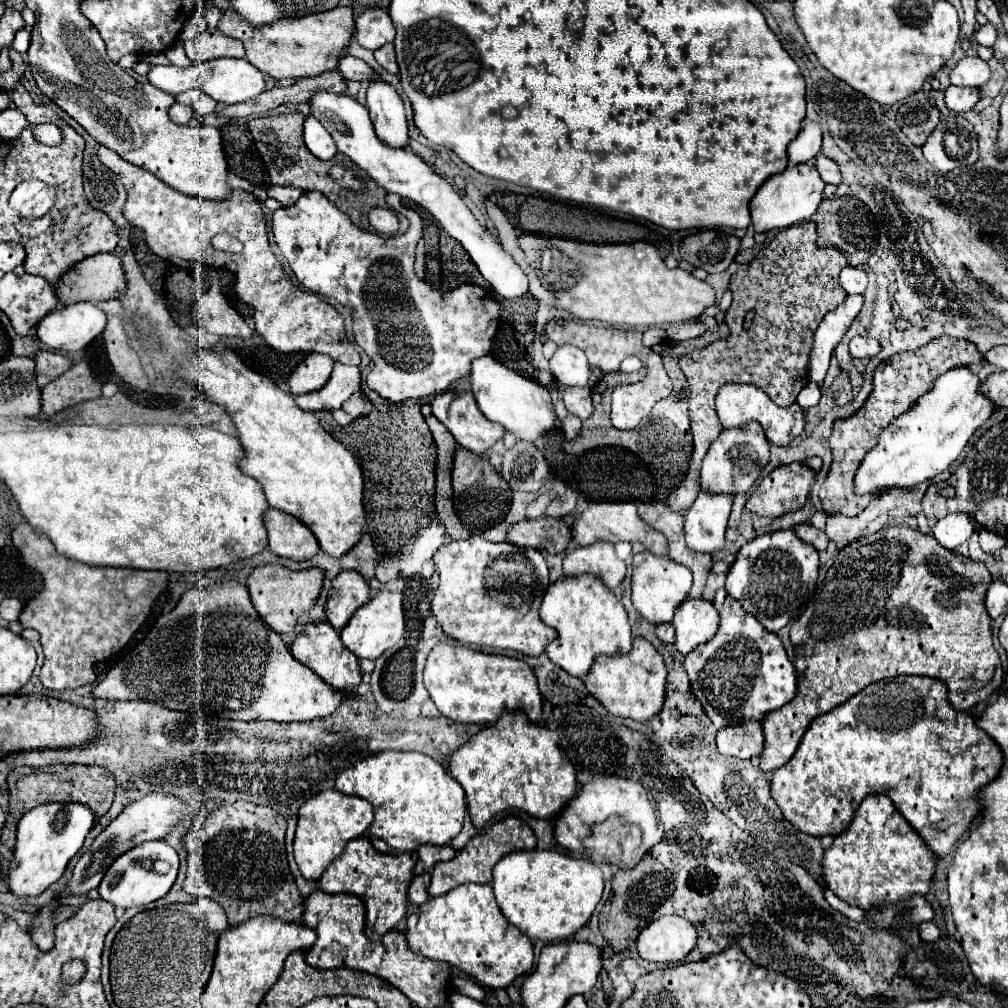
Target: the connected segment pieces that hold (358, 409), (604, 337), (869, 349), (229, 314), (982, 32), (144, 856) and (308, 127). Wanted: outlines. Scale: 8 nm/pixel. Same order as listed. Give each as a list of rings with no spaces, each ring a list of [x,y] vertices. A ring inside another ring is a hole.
[[[362,392],[352,394],[352,396],[342,404],[342,408],[344,408],[352,418],[360,418],[360,416],[366,416],[366,412],[372,412],[372,404],[370,404],[370,400],[368,400]]]
[[[564,320],[564,324],[548,322],[546,324],[546,336],[550,340],[554,340],[556,344],[576,344],[578,348],[582,348],[586,352],[590,364],[602,368],[604,372],[616,372],[620,362],[630,354],[636,354],[640,358],[646,358],[650,354],[650,350],[642,344],[642,332],[636,332],[636,330],[600,328],[600,326],[588,326],[588,324],[576,322],[576,320]]]
[[[854,336],[850,340],[850,354],[854,358],[872,358],[880,352],[880,344],[866,336]]]
[[[210,276],[210,290],[200,296],[200,300],[194,304],[192,314],[202,330],[216,336],[250,338],[254,334],[244,318],[228,304],[220,290],[220,282],[214,276]]]
[[[990,22],[986,26],[982,26],[978,32],[972,34],[972,38],[976,38],[976,42],[982,44],[982,46],[994,46],[996,36],[998,36],[998,32],[996,32],[996,28]]]
[[[156,840],[156,842],[144,842],[134,846],[132,850],[124,852],[122,856],[118,856],[112,866],[106,870],[98,892],[100,898],[114,904],[116,908],[132,908],[132,906],[142,906],[142,904],[150,904],[162,896],[168,894],[168,890],[172,888],[174,880],[178,874],[178,854],[172,846],[168,846],[164,840]],[[154,862],[168,862],[170,868],[166,874],[158,874],[154,870]]]
[[[308,116],[304,122],[304,142],[306,142],[308,150],[320,160],[334,158],[334,154],[338,152],[332,136],[314,116]]]

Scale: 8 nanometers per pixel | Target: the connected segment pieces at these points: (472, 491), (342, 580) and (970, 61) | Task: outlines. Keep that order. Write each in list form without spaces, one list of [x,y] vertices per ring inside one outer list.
[[[456,446],[454,452],[454,468],[452,468],[452,490],[454,490],[454,508],[460,518],[460,522],[472,532],[478,534],[482,530],[492,528],[494,524],[502,522],[504,516],[510,510],[512,492],[506,480],[492,468],[488,462],[488,456],[472,454],[470,450],[464,450]]]
[[[344,570],[332,580],[326,602],[326,620],[340,632],[346,620],[370,598],[368,582],[356,570]]]
[[[962,58],[958,64],[950,70],[950,80],[956,86],[974,86],[984,88],[990,80],[990,66],[982,58]]]

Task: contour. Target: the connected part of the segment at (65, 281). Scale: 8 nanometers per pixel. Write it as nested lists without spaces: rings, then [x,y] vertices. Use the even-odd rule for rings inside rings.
[[[94,254],[88,256],[86,260],[80,260],[74,264],[68,272],[64,272],[58,280],[56,296],[62,304],[72,304],[72,302],[100,302],[100,300],[110,300],[110,298],[120,298],[126,288],[122,264],[114,254]]]

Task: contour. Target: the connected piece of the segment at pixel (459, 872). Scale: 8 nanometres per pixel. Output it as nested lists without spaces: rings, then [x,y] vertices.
[[[508,816],[496,824],[492,824],[484,834],[476,834],[452,860],[448,862],[438,862],[432,870],[432,882],[428,886],[430,896],[440,896],[448,892],[450,888],[456,888],[466,882],[476,882],[476,884],[488,884],[492,880],[492,868],[494,864],[516,850],[534,850],[536,848],[536,836],[528,824],[524,824],[516,816]]]

